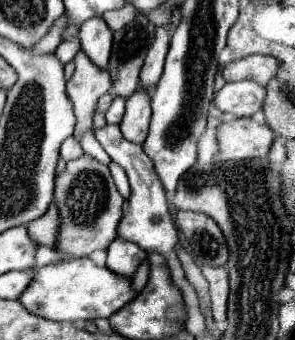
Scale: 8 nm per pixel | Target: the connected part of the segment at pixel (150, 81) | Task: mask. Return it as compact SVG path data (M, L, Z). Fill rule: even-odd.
M166 24L156 30L156 40L146 54L146 60L144 60L144 66L140 72L140 88L146 92L152 92L162 76L164 56L168 52L168 40L170 40L170 32L168 32L168 24Z

